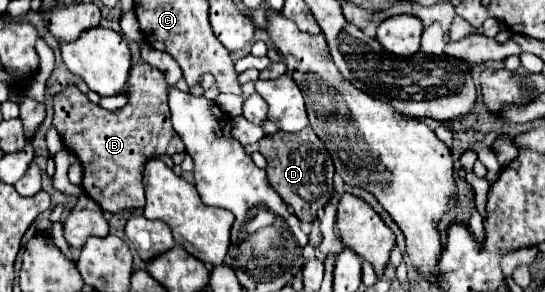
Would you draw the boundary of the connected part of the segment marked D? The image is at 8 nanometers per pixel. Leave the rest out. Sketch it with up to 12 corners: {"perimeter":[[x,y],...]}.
{"perimeter":[[315,131],[259,141],[271,187],[311,223],[333,195]]}

